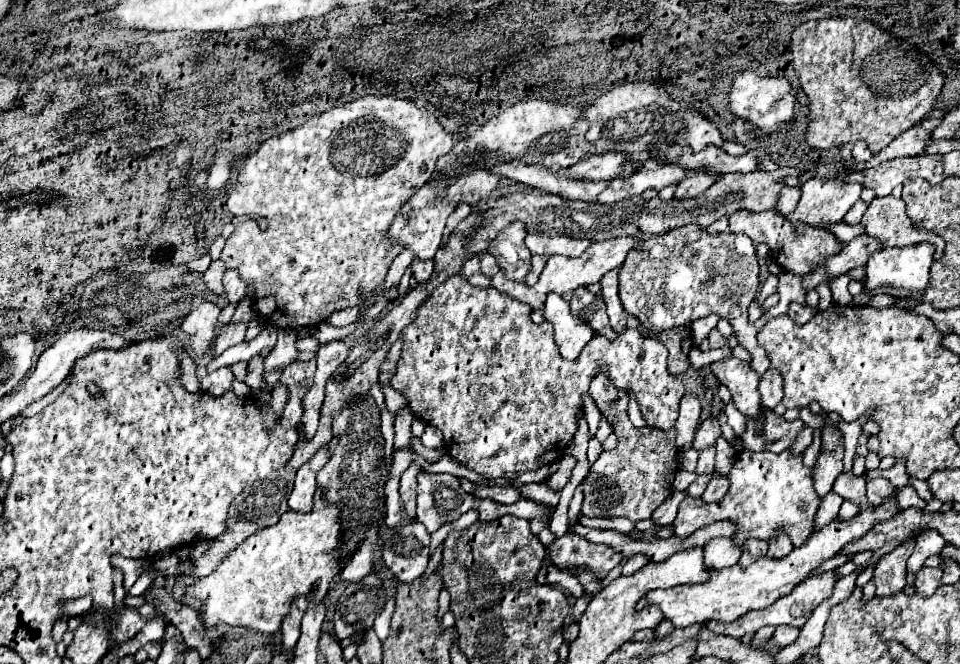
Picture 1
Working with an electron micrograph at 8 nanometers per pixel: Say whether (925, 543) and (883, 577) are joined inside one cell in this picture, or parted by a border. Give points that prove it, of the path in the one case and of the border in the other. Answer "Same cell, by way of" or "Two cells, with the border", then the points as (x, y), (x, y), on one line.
Two cells, with the border (907, 573), (906, 562), (908, 561), (909, 555), (912, 555), (915, 546), (915, 537)

